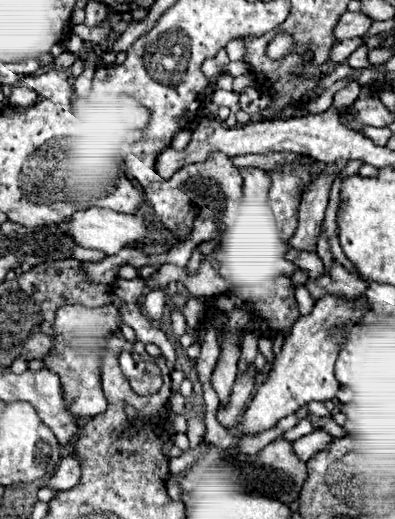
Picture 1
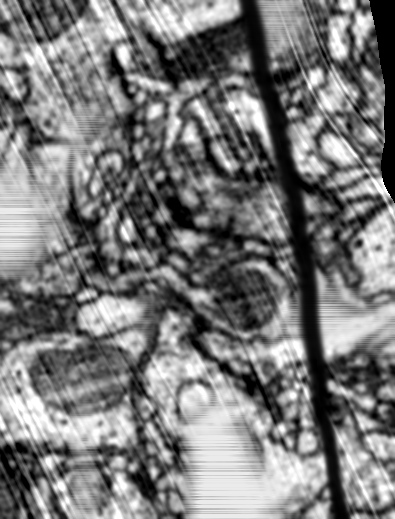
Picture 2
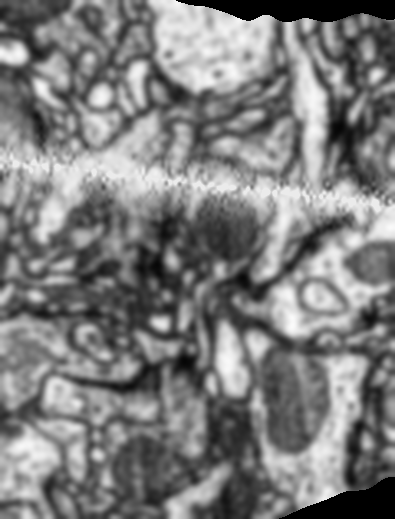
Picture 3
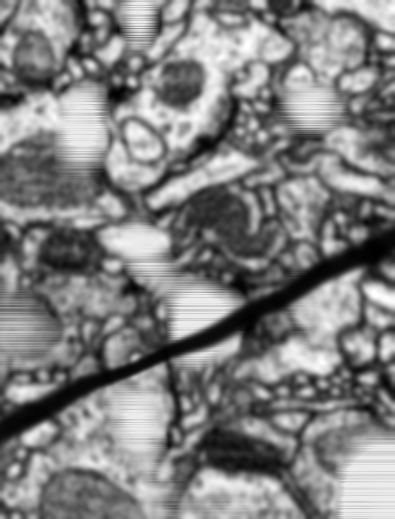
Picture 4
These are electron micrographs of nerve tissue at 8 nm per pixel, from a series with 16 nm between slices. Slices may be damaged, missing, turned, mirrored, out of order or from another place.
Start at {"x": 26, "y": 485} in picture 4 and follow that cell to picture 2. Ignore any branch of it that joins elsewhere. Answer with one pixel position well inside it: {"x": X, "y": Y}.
{"x": 42, "y": 11}

